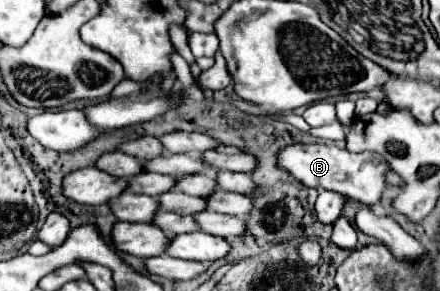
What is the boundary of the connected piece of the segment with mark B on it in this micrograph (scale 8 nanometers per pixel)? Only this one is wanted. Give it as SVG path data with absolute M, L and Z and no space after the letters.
M288 144L278 152L278 166L282 170L288 170L298 182L308 188L324 188L330 192L338 192L362 204L376 204L382 190L386 188L384 172L388 170L388 164L376 152L352 154L348 150L340 150L338 146L328 144Z

